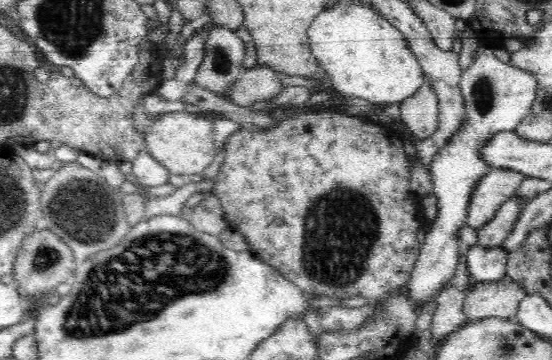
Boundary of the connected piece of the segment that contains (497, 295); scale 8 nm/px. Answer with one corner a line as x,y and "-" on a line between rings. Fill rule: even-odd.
507,275
498,281
478,282
465,296
464,312
469,322
486,317
512,319
526,295
522,285

